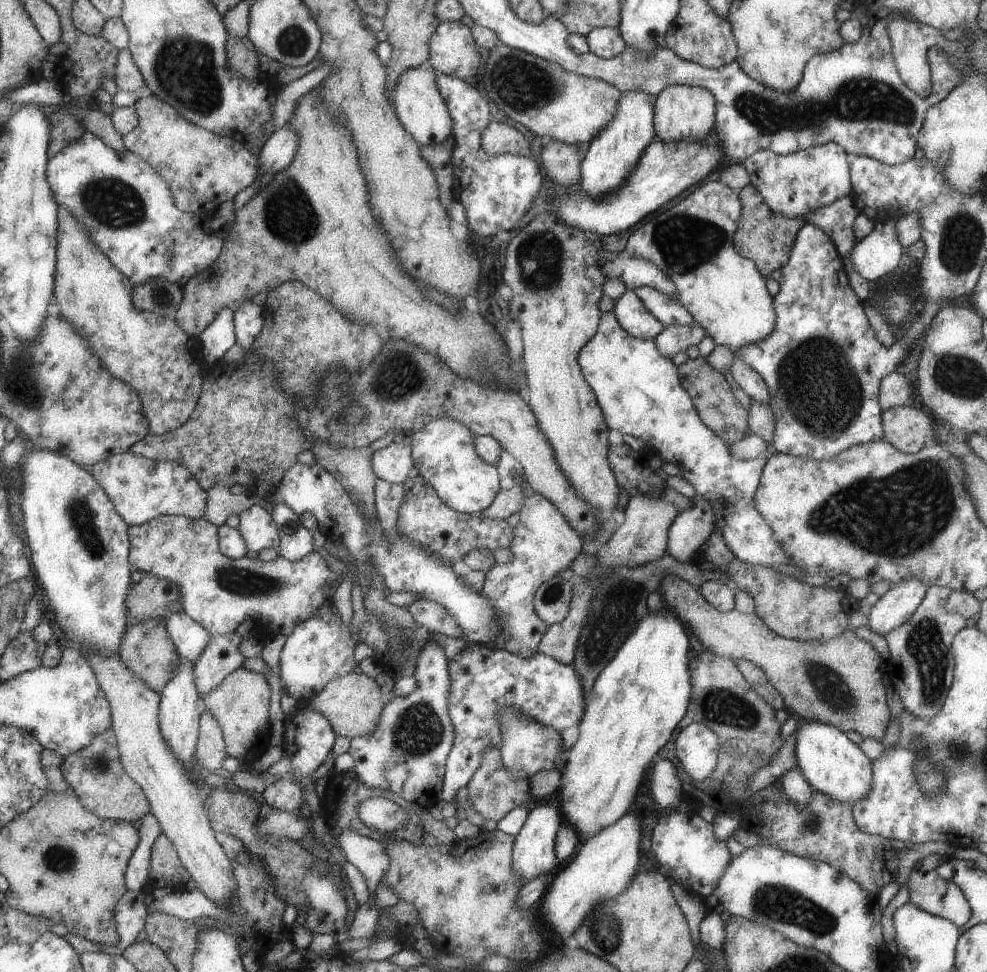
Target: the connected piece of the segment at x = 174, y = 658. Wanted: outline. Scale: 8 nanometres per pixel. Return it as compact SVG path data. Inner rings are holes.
M149 618L139 621L127 619L127 627L124 639L121 640L119 655L121 661L132 670L133 674L140 677L149 688L157 693L160 693L165 684L173 679L173 674L177 672L177 664L180 664L179 654L169 637L163 618Z

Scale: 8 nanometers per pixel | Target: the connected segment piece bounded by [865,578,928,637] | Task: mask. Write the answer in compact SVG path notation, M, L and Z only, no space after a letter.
M918 578L901 580L893 584L873 606L867 609L868 628L880 636L886 636L893 628L901 627L913 615L924 599L928 586Z

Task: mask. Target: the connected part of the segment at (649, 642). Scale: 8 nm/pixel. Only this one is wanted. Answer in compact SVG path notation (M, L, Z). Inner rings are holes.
M663 607L661 612L655 612L655 614L649 614L645 616L645 620L641 620L641 624L635 626L635 630L623 640L622 644L619 644L619 648L615 650L615 655L603 666L603 670L599 672L597 679L594 681L591 688L591 699L586 702L584 716L581 722L577 725L578 736L575 740L575 744L571 746L568 751L568 763L565 764L565 768L562 769L561 786L558 790L558 800L561 800L561 809L565 814L565 820L575 828L575 832L581 836L581 838L589 839L591 836L597 835L597 832L604 830L611 824L616 823L621 819L621 816L627 812L627 808L631 806L633 798L635 798L635 792L639 788L639 782L643 780L643 774L645 774L645 766L649 766L651 758L657 754L657 750L671 738L671 732L673 728L680 724L680 721L684 718L685 708L687 708L687 702L691 699L692 692L692 674L687 672L690 670L687 668L687 650L689 650L689 638L687 638L687 632L683 630L683 626L679 624L680 616L677 612L671 612L667 614Z

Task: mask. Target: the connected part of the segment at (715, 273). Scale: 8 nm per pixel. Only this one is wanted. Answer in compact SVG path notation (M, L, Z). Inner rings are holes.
M718 181L703 182L675 206L632 232L623 251L628 256L652 261L673 282L677 300L692 320L704 326L715 345L723 345L733 352L769 338L776 330L777 320L774 297L765 290L765 282L757 272L756 262L733 252L733 232L737 230L742 207L739 189L729 188Z

